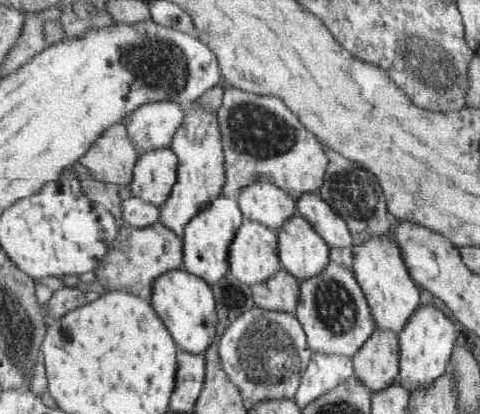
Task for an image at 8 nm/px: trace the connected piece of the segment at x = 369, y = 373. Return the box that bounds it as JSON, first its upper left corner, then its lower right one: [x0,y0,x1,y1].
[352,327,401,393]

